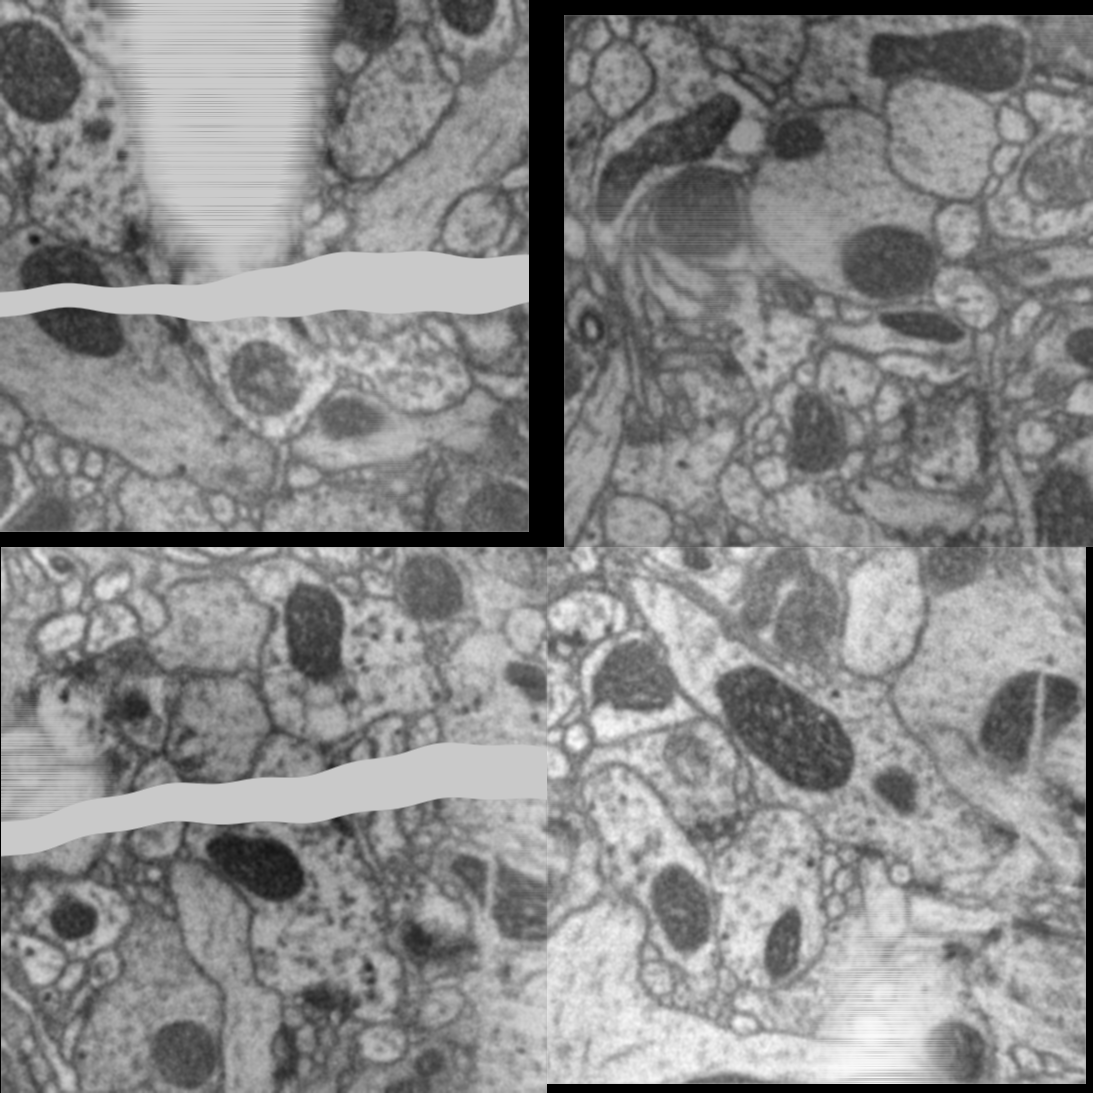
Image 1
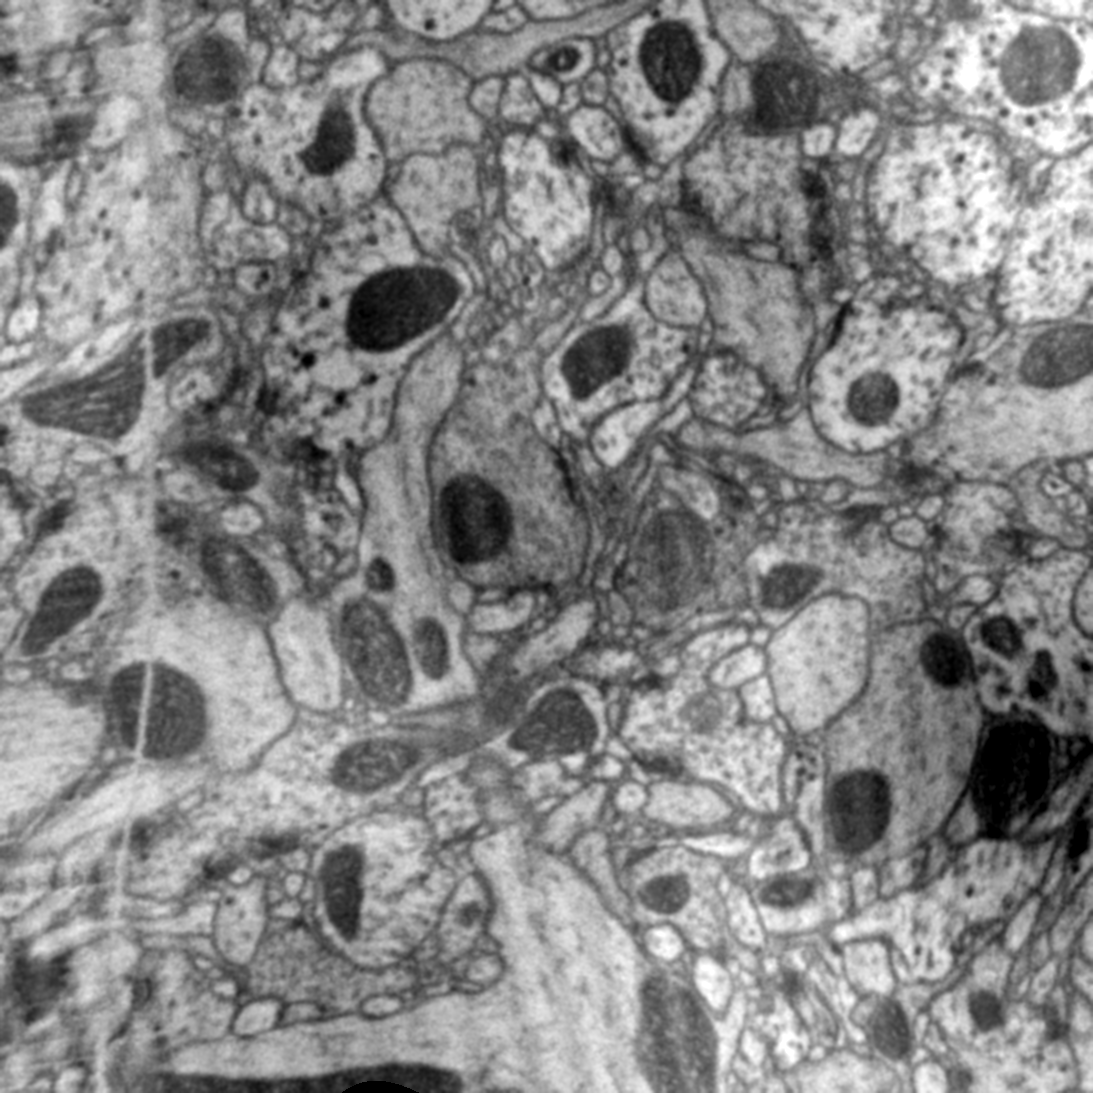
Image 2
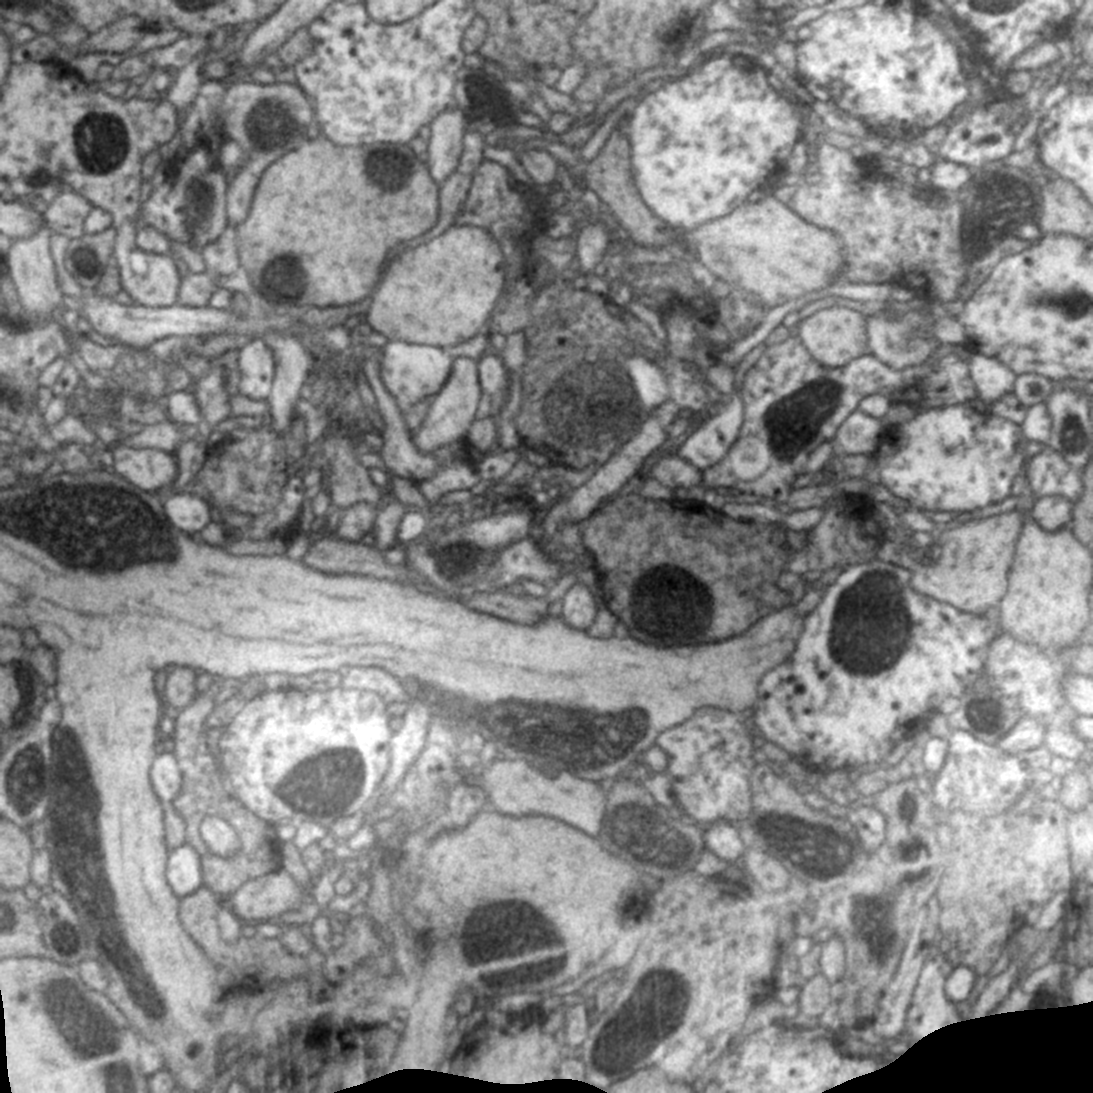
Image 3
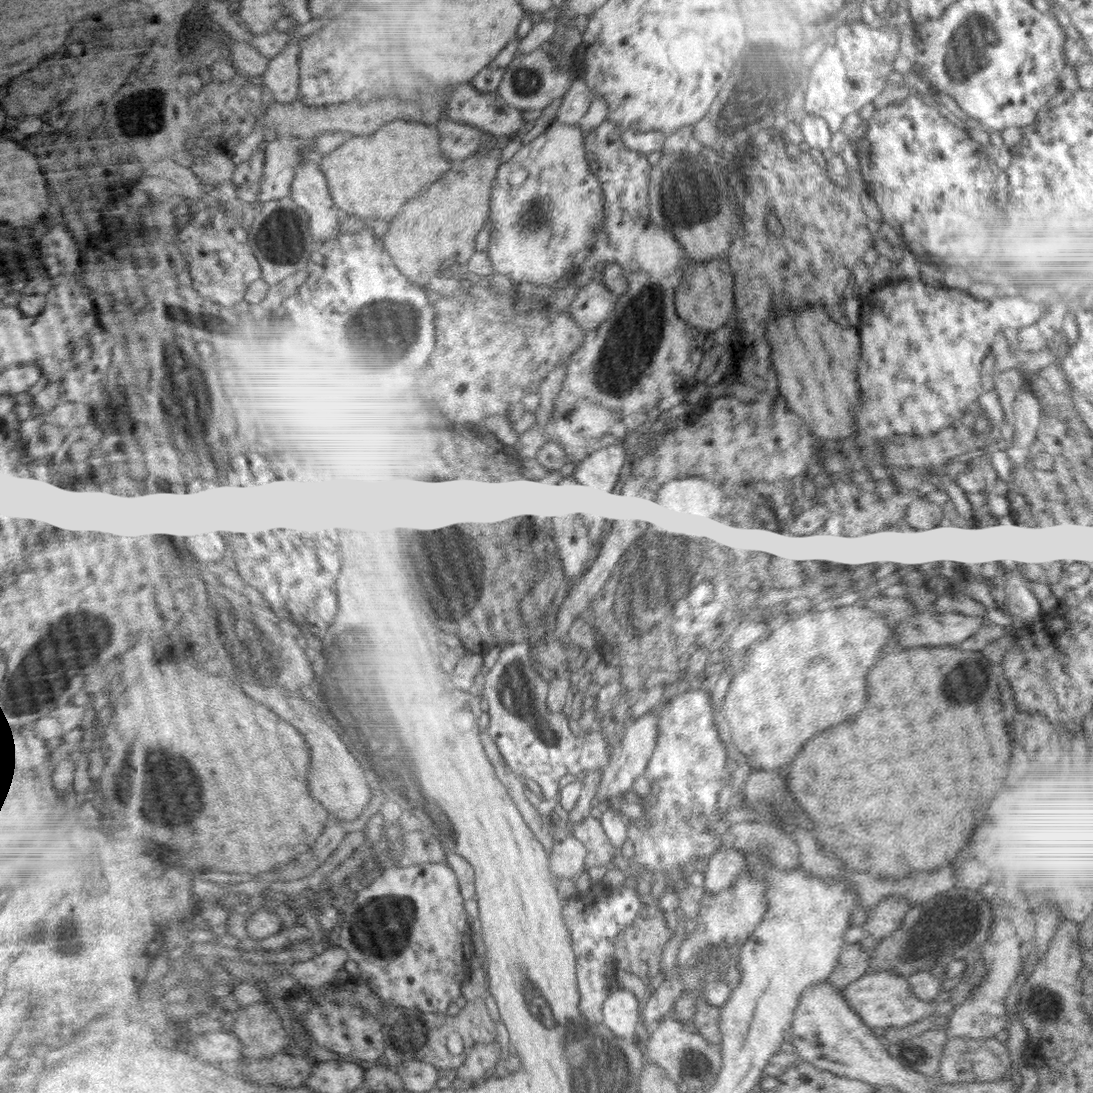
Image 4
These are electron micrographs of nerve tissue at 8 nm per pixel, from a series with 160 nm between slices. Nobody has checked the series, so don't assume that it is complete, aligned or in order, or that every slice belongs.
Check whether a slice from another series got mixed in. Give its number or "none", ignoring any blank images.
none

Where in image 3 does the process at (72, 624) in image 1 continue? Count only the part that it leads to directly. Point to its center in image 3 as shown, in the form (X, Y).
(992, 380)

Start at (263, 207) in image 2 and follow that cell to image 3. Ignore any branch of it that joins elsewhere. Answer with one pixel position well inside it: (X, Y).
(1028, 734)

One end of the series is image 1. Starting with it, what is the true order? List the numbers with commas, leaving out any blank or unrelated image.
1, 2, 3, 4

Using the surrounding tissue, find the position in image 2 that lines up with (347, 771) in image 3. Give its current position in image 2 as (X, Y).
(353, 844)

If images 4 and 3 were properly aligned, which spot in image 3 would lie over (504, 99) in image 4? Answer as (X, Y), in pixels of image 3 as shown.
(1077, 481)

